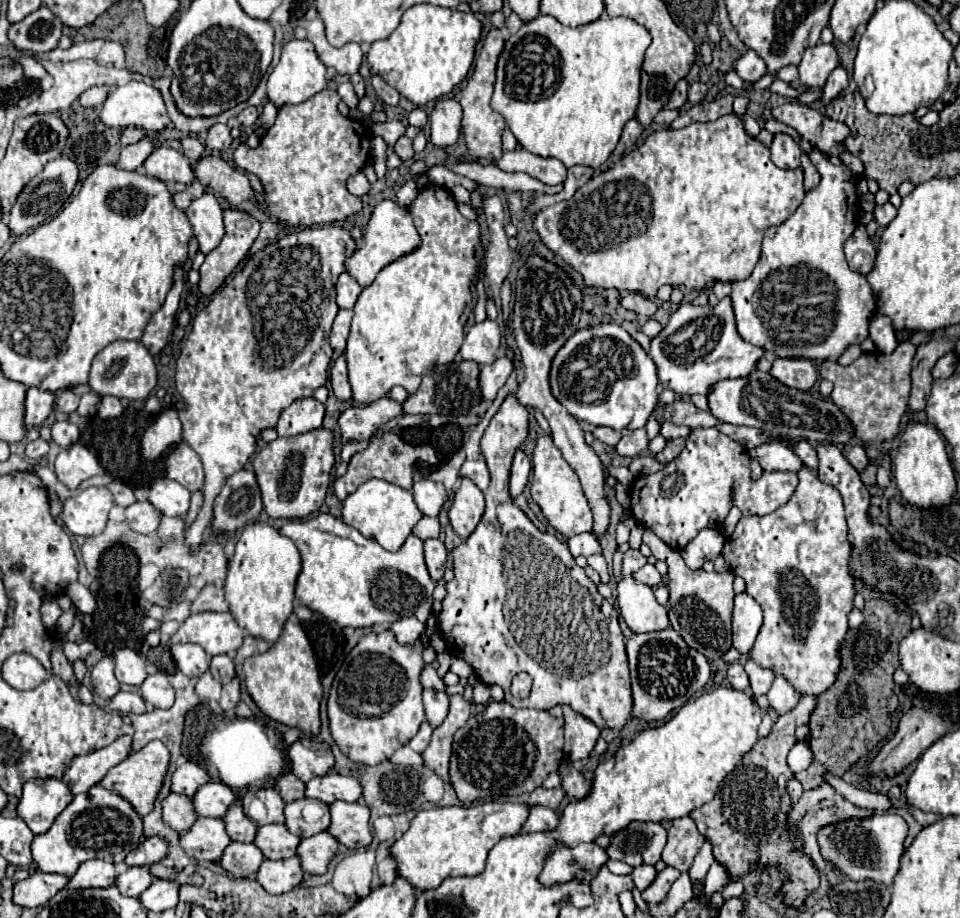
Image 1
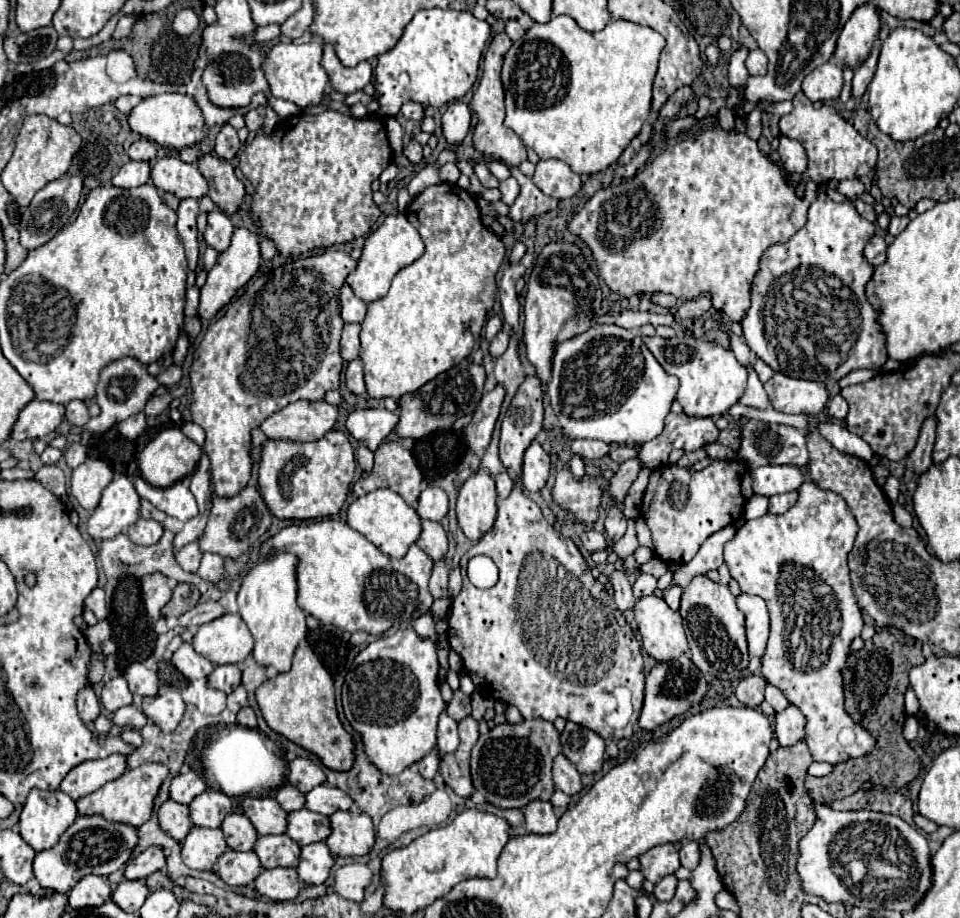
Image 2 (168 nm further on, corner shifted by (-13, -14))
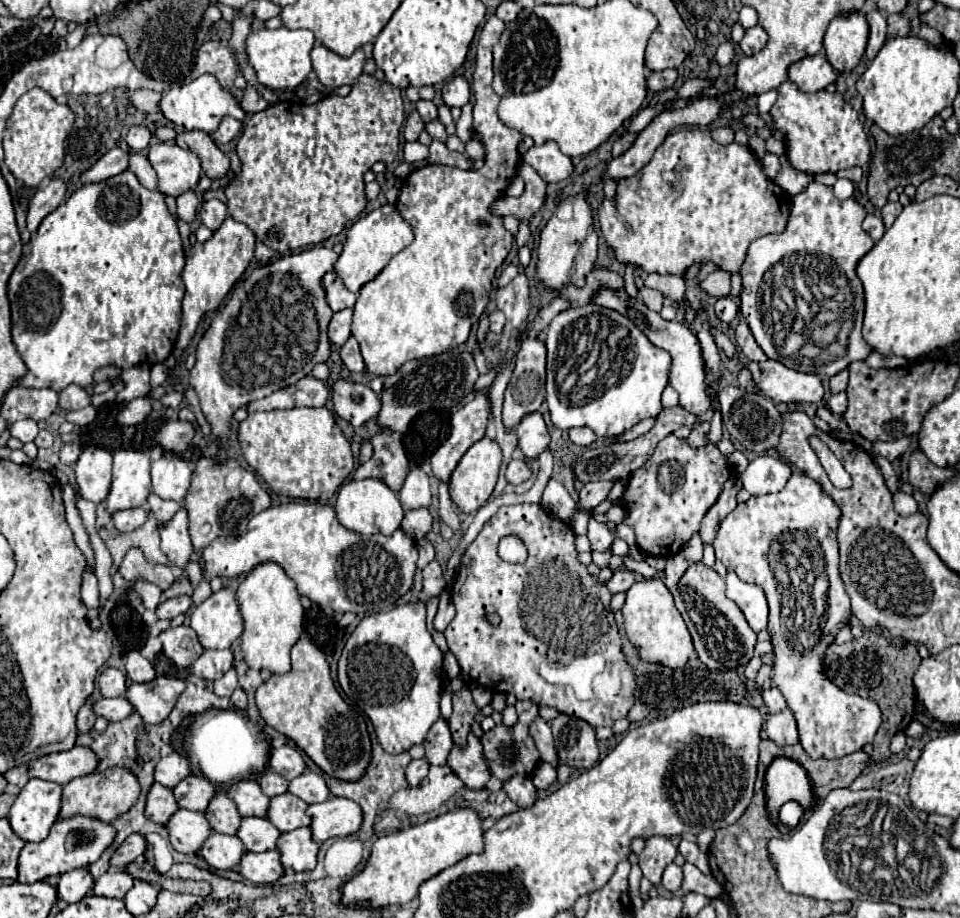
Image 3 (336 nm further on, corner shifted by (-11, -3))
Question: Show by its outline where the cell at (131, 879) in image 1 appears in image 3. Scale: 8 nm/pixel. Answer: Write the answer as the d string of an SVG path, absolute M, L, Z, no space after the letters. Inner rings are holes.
M123 869L123 871L117 871L117 873L105 873L105 875L101 875L95 881L93 893L101 895L101 897L123 899L133 885L135 885L135 879L127 873L127 869Z

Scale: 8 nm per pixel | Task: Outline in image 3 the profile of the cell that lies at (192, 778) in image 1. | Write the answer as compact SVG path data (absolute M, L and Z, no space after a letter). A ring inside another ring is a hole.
M173 753L169 757L163 757L157 767L155 767L155 781L169 787L169 789L175 789L187 775L191 773L189 769L189 761L179 755L179 753Z

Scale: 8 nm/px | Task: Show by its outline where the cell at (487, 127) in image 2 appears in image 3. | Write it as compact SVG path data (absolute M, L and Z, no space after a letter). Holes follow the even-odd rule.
M493 15L483 25L471 83L474 95L473 129L481 137L481 143L485 145L485 151L487 151L483 169L459 171L447 165L425 165L413 171L413 175L409 175L401 187L399 211L405 217L405 221L411 225L415 233L415 241L409 247L405 247L399 255L395 255L389 261L389 265L371 283L361 287L357 295L355 315L353 315L353 337L359 341L365 367L371 375L377 375L377 377L395 375L395 371L409 359L433 357L433 355L445 353L453 345L465 343L471 333L469 313L471 309L485 309L495 271L497 267L501 267L501 263L505 261L511 249L513 235L503 227L501 217L495 217L489 213L489 205L497 197L501 197L503 189L517 173L517 165L515 165L519 161L517 145L523 139L519 131L509 129L497 117L499 95L493 91L492 49L499 41L503 29L505 29L505 23Z

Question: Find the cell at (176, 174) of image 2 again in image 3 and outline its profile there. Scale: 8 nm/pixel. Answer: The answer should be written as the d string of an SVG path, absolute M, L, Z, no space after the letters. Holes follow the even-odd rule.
M175 143L153 145L149 149L149 163L157 171L159 191L171 197L195 189L203 171L199 157Z

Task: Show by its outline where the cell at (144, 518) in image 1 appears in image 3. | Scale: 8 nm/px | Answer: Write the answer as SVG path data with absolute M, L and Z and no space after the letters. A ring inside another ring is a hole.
M135 507L135 509L127 509L127 511L117 511L113 515L113 523L119 531L129 533L135 531L137 527L141 527L147 521L147 509L145 507Z

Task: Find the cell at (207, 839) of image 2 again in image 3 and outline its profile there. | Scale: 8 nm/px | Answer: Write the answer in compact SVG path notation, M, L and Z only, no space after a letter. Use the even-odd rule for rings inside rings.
M179 809L165 827L169 831L171 845L179 853L197 853L211 835L211 825L199 811Z

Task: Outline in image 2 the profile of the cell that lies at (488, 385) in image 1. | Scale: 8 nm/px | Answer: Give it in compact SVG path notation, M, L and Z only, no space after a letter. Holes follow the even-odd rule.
M495 386L491 392L487 392L479 402L479 406L473 414L473 420L465 428L467 446L477 456L483 456L491 442L491 434L493 434L493 428L495 428L495 422L499 416L503 396L505 396L503 386Z

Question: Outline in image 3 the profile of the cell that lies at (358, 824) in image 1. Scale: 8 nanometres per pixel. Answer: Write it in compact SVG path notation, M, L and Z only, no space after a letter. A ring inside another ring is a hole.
M343 797L327 799L325 803L309 805L307 815L311 817L313 839L323 843L331 837L347 837L361 829L363 811L359 803Z

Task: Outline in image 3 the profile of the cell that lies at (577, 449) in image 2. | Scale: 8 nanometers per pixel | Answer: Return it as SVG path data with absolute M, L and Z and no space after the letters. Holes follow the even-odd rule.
M579 427L579 429L571 429L569 431L569 439L575 443L575 445L581 445L581 447L589 447L591 443L595 443L597 435L587 429L587 427Z

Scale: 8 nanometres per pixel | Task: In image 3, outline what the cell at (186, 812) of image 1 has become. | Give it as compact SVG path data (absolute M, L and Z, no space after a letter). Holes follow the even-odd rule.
M153 783L149 795L147 795L147 807L145 807L145 815L159 823L159 825L167 825L167 821L175 815L175 811L179 809L179 805L175 803L175 795L171 789L163 787L161 783Z

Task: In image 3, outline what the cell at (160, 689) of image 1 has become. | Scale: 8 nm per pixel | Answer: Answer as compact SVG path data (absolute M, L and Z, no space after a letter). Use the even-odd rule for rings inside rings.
M157 677L151 683L133 683L127 699L145 723L163 723L175 707L179 695L185 691L185 683L177 677Z

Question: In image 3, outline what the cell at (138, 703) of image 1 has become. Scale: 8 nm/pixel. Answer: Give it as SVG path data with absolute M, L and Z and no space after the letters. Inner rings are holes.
M115 697L115 699L99 699L93 705L95 715L103 715L107 721L123 721L127 719L135 709L129 703L127 697Z

